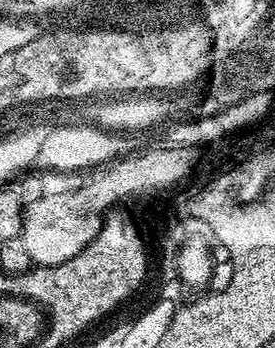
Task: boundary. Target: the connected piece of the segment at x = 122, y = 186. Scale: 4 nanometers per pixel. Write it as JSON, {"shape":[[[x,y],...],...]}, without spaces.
{"shape":[[[165,149],[161,150],[162,155],[142,155],[142,153],[129,154],[116,158],[114,161],[107,162],[101,168],[95,170],[90,176],[90,181],[85,180],[78,186],[76,191],[63,193],[61,195],[50,195],[34,203],[25,206],[21,218],[20,236],[24,241],[24,246],[33,264],[37,266],[56,266],[66,260],[72,259],[80,252],[85,241],[80,241],[80,237],[84,237],[84,229],[76,229],[76,221],[80,221],[80,217],[76,217],[76,213],[80,213],[80,209],[84,209],[84,213],[88,213],[88,217],[96,217],[96,213],[106,216],[110,209],[129,199],[134,199],[136,195],[148,193],[156,189],[164,189],[184,180],[192,171],[196,163],[196,153],[193,149]]]}

